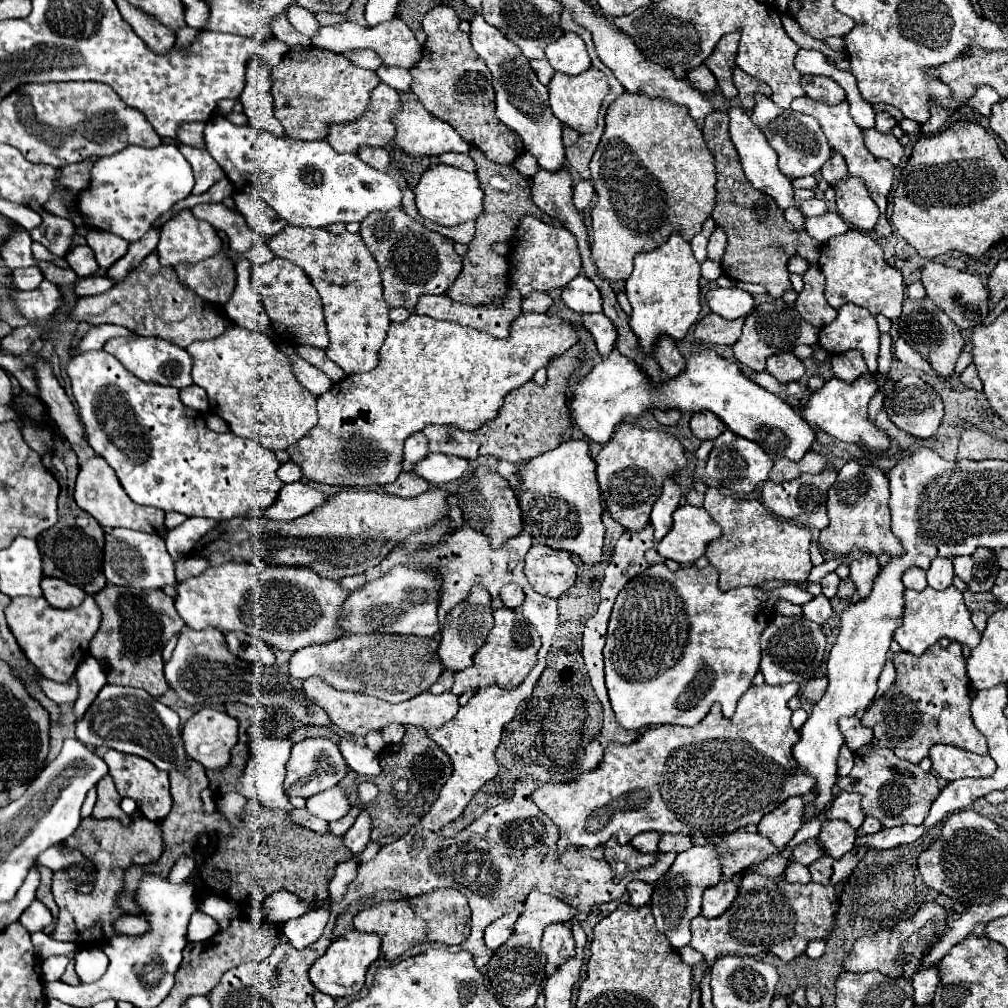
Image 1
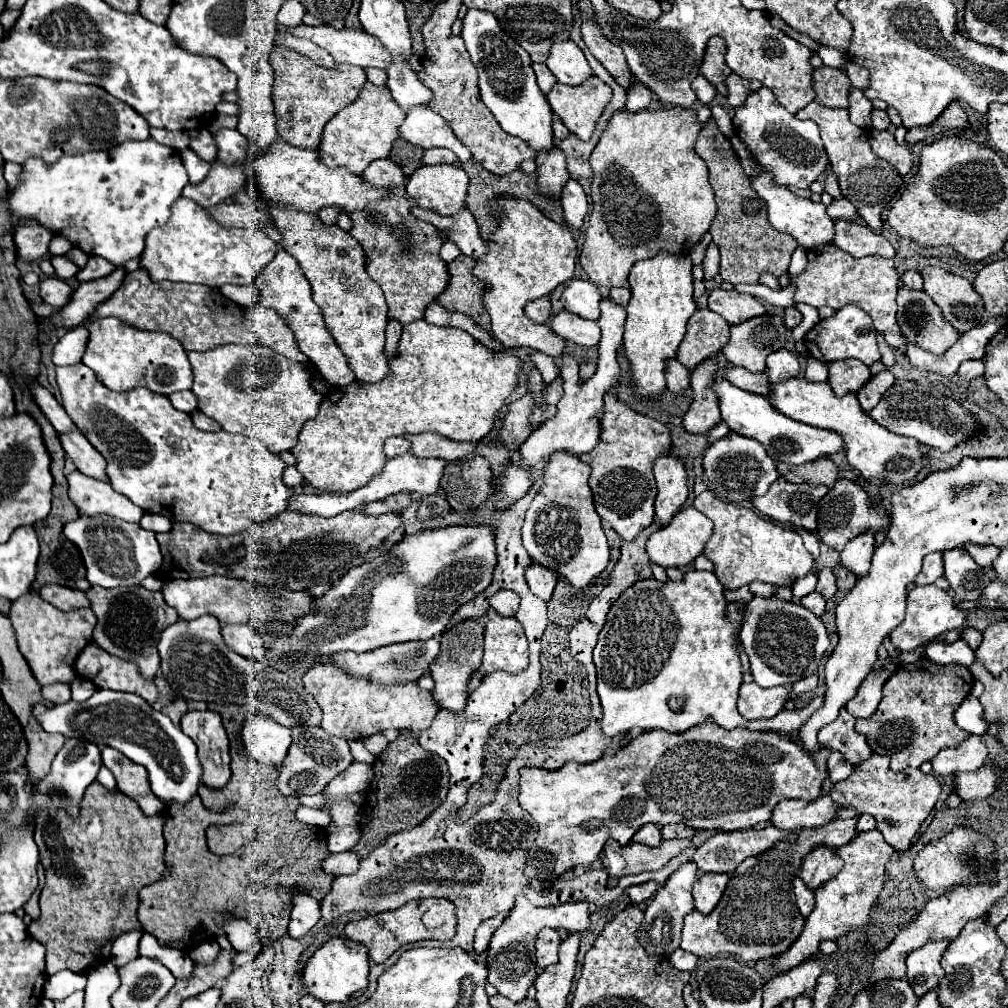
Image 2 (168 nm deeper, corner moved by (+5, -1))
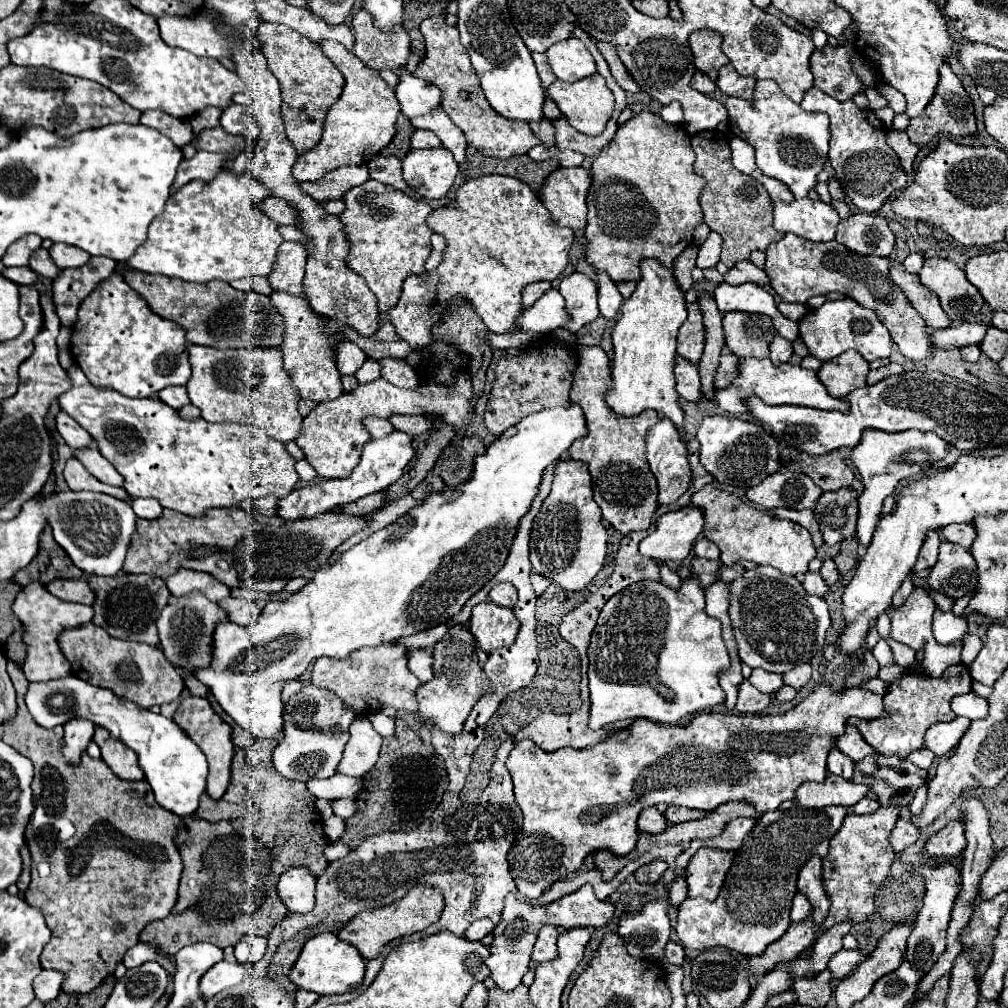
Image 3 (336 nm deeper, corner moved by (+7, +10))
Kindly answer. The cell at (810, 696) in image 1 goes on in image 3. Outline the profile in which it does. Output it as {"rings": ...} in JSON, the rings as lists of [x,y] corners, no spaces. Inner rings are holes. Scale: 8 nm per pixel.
{"rings":[[[801,664],[801,666],[795,666],[791,672],[785,672],[783,674],[783,680],[787,686],[793,686],[795,690],[801,690],[811,678],[811,666],[809,664]]]}

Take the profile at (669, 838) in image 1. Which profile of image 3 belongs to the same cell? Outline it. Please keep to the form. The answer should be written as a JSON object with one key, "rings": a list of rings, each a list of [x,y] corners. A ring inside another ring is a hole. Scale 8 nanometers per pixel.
{"rings":[[[669,806],[667,812],[665,812],[665,816],[667,816],[667,820],[671,824],[681,824],[681,822],[703,818],[705,814],[701,810],[691,810],[691,808],[681,808],[681,806]]]}

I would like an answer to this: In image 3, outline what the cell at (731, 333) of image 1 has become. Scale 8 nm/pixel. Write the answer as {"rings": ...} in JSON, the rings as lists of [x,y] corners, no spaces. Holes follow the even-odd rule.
{"rings":[[[693,302],[687,306],[687,320],[679,328],[679,338],[677,338],[677,354],[689,362],[699,362],[705,346],[705,328],[703,328],[703,318],[699,304]]]}

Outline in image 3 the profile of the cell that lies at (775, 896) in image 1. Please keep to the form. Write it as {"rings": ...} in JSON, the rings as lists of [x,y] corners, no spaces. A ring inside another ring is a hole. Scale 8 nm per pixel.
{"rings":[[[843,806],[831,808],[787,808],[761,814],[755,828],[745,836],[743,846],[737,850],[725,884],[715,902],[703,898],[687,898],[679,906],[677,934],[685,948],[707,950],[707,948],[731,948],[743,956],[759,956],[765,948],[779,940],[789,928],[791,902],[797,890],[797,874],[811,856],[823,858],[829,852],[829,840],[841,828],[847,810]]]}

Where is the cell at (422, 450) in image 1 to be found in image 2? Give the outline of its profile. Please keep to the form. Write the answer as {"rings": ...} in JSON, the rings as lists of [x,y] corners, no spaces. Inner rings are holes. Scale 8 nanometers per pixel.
{"rings":[[[389,437],[385,441],[385,455],[387,457],[397,457],[397,455],[405,455],[409,453],[409,441],[405,437]]]}

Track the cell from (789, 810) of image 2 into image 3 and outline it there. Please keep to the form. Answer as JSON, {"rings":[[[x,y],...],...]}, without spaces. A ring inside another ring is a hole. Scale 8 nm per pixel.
{"rings":[[[829,774],[823,784],[807,782],[797,788],[795,802],[799,808],[825,808],[825,806],[845,806],[853,808],[859,800],[869,794],[865,784],[855,784],[843,780],[841,776]]]}

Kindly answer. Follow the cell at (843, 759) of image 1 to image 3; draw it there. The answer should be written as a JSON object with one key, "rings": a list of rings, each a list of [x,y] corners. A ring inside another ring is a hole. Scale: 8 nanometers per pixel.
{"rings":[[[833,748],[829,752],[829,758],[827,758],[827,768],[829,768],[831,774],[837,774],[837,776],[841,776],[845,780],[851,780],[855,762],[851,758],[847,758],[845,754],[841,754],[837,748]]]}

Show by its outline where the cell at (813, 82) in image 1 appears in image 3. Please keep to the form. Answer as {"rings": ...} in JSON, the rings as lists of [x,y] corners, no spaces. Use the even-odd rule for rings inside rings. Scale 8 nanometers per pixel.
{"rings":[[[851,42],[837,48],[825,44],[821,50],[815,50],[809,60],[811,72],[815,76],[815,88],[841,102],[851,100],[855,94],[859,94],[863,90],[863,84],[853,72],[853,52],[855,46]]]}

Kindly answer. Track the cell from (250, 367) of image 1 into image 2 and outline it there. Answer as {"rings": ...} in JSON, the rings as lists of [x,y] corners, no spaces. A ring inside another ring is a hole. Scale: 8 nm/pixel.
{"rings":[[[231,343],[231,345],[213,347],[203,353],[191,351],[189,361],[193,367],[193,393],[199,399],[199,411],[215,419],[223,427],[223,431],[261,439],[263,443],[267,443],[271,453],[289,451],[297,443],[301,427],[319,413],[319,403],[323,397],[311,389],[305,367],[297,361],[285,359],[283,355],[279,355],[269,347],[263,345],[249,347],[249,345]]]}

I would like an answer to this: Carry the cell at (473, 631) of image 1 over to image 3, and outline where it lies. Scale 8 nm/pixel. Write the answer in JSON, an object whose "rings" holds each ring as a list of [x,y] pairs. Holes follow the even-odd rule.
{"rings":[[[453,626],[447,632],[447,636],[439,644],[435,644],[433,658],[435,658],[433,680],[417,688],[419,708],[415,712],[415,720],[427,726],[435,726],[447,734],[459,734],[463,730],[467,716],[471,714],[473,704],[491,692],[491,682],[487,680],[483,668],[477,662],[475,638],[467,628]]]}

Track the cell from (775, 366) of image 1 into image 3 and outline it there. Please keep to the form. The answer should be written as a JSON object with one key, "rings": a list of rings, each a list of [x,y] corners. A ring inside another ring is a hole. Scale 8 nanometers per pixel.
{"rings":[[[777,334],[777,336],[773,338],[773,342],[771,342],[771,356],[769,356],[771,362],[773,362],[773,364],[789,362],[791,354],[793,354],[793,346],[791,346],[791,342]]]}

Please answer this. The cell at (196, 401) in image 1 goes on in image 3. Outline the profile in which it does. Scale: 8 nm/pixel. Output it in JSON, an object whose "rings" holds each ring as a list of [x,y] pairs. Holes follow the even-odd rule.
{"rings":[[[169,386],[169,388],[159,392],[159,400],[165,402],[167,406],[179,410],[181,406],[185,406],[189,402],[189,396],[187,396],[187,390],[183,386]]]}

